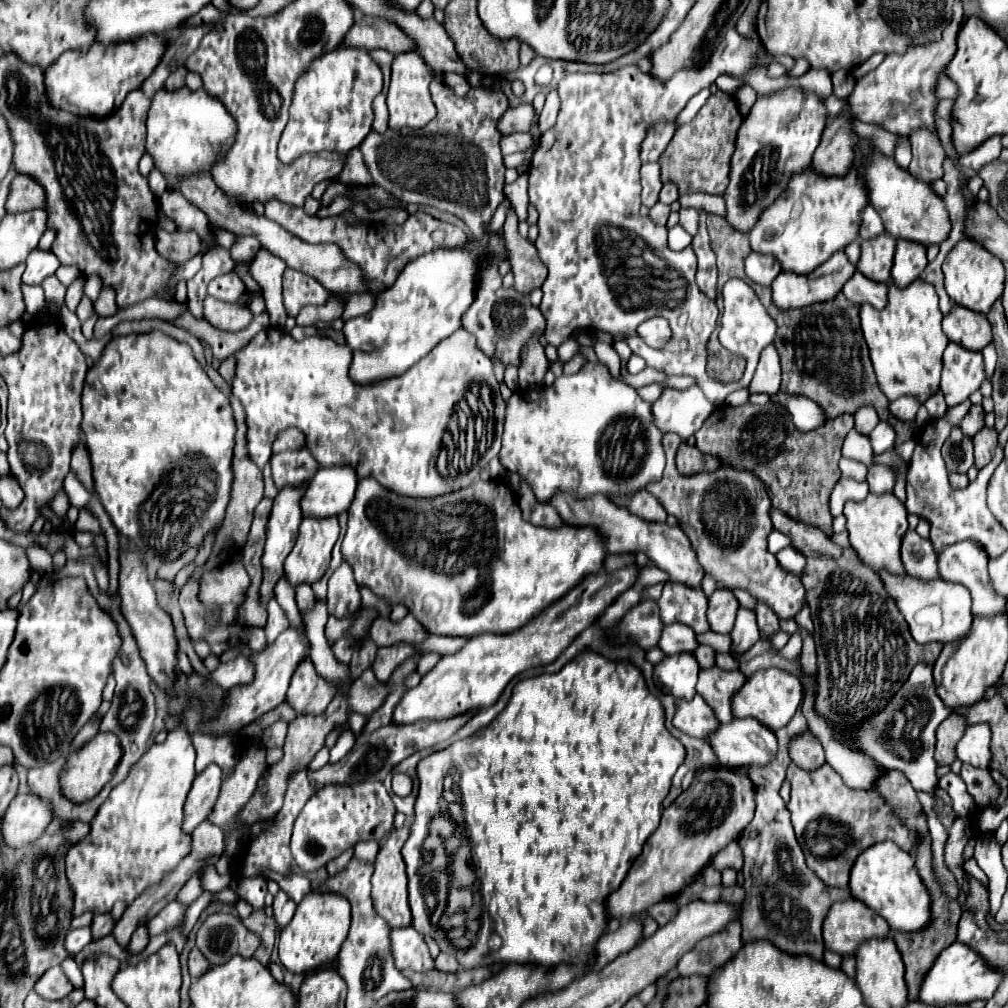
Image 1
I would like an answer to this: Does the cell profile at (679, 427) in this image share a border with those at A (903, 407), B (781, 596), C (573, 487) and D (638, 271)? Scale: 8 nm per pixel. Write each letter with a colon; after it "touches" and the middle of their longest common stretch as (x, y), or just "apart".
A: apart
B: touches (674, 433)
C: touches (654, 421)
D: touches (704, 394)

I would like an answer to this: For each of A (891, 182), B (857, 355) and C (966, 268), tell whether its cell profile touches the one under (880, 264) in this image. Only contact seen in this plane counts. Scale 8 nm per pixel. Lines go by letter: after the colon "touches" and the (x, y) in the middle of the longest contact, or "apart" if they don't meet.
A: touches (890, 235)
B: apart
C: apart

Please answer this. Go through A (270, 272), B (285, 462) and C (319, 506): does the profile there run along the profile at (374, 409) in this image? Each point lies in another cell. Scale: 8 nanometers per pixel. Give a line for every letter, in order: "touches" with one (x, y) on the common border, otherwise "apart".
A: touches (276, 329)
B: touches (312, 457)
C: touches (343, 464)

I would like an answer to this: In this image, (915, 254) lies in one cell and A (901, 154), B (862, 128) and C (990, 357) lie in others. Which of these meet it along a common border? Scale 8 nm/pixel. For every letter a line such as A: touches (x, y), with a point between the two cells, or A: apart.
A: apart
B: apart
C: apart

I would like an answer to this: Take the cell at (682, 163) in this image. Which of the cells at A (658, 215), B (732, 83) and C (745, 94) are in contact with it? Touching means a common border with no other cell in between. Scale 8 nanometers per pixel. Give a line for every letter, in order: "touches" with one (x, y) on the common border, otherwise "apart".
A: apart
B: touches (726, 93)
C: touches (738, 108)

